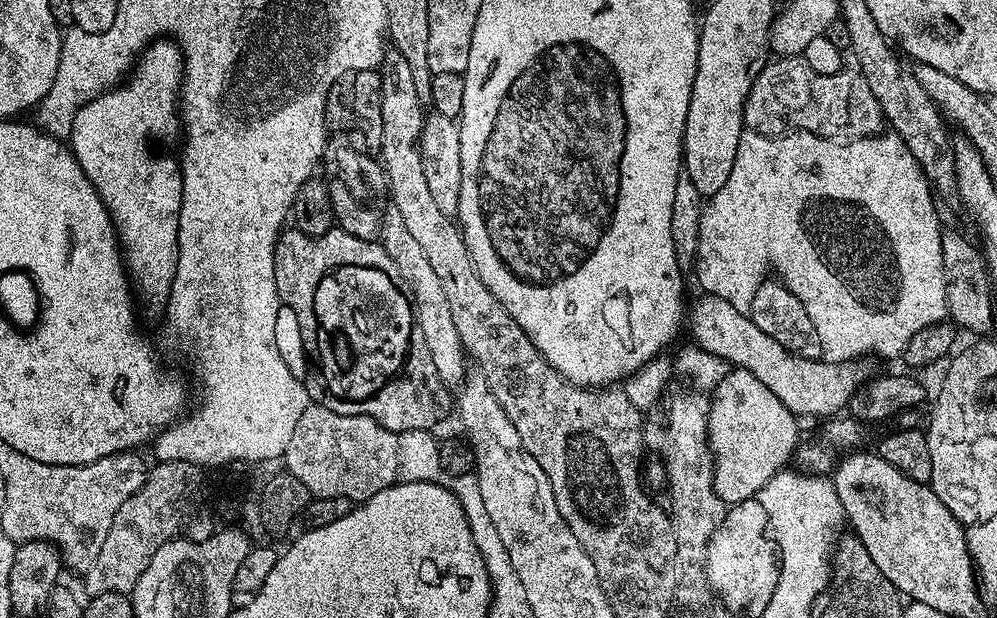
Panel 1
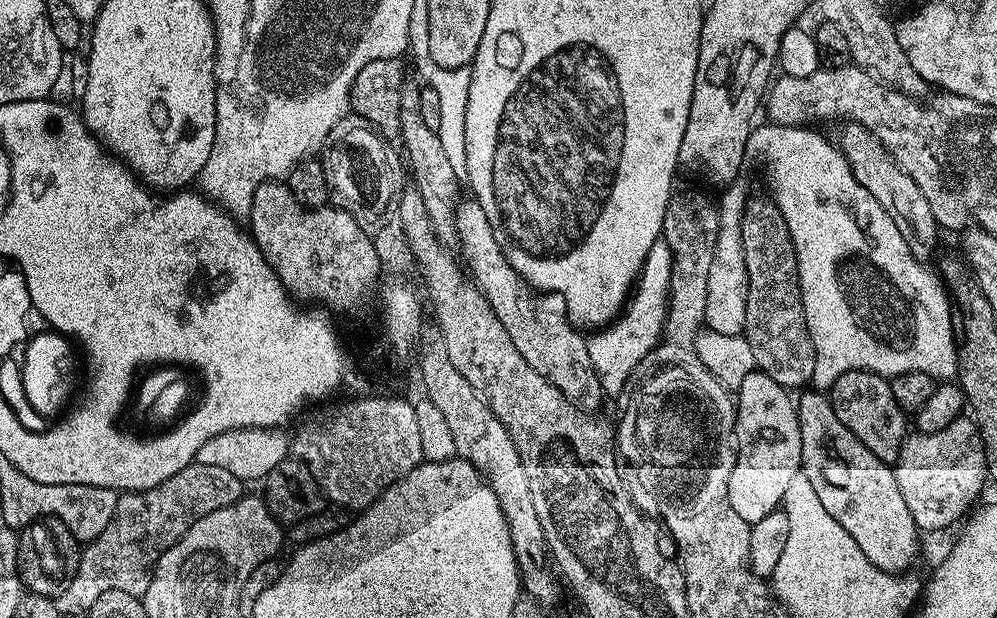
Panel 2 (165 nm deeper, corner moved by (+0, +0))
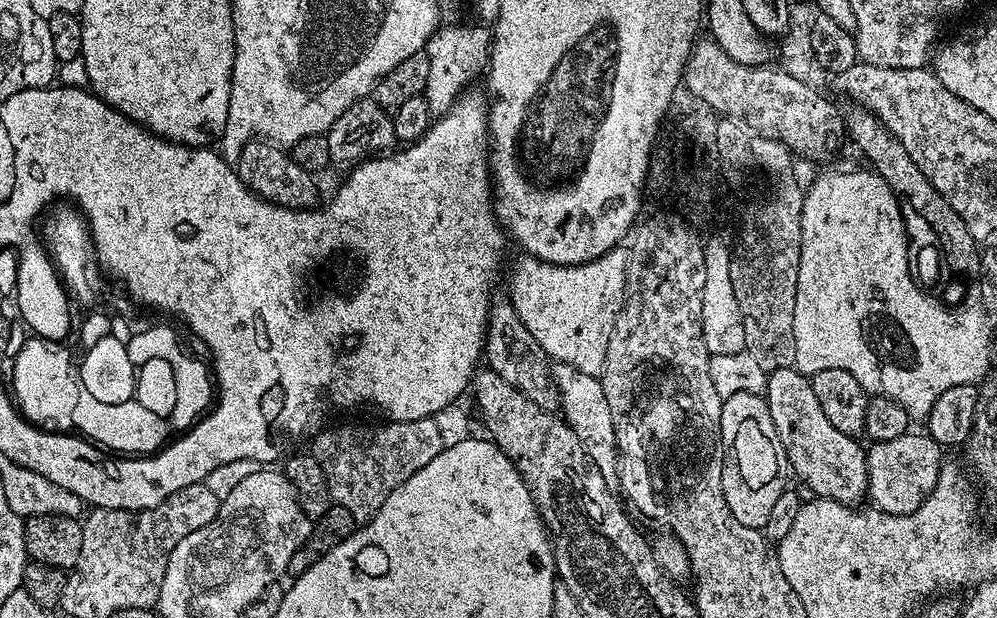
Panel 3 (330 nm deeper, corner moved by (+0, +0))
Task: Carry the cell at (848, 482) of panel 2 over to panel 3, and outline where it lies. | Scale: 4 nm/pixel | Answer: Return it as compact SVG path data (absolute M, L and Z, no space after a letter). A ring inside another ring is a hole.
M795 366L774 370L767 375L768 387L763 397L768 402L768 413L770 418L774 418L774 426L780 435L780 446L784 450L787 467L791 471L793 468L800 475L801 482L817 497L833 504L859 505L868 495L868 458L865 449L860 449L861 441L857 437L842 434L842 430L826 419L826 414L822 414L822 406L818 406L811 379L803 376Z

